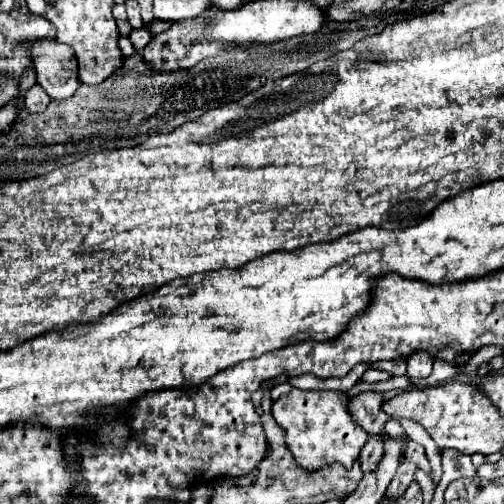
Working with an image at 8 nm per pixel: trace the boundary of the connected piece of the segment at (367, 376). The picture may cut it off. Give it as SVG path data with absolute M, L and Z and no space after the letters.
M368 369L360 381L364 383L378 383L390 379L392 375L390 373L384 373L384 371L378 371L378 369Z

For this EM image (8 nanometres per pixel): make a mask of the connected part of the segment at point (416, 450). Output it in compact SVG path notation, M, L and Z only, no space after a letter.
M404 441L404 461L418 465L418 467L420 467L422 471L426 471L428 475L432 473L430 463L428 463L428 459L426 459L426 455L424 455L424 447L422 447L422 445L418 445L418 443Z

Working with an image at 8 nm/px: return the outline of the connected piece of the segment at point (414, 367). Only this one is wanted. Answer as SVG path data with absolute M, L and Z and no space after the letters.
M416 351L416 355L408 357L408 377L412 379L422 379L432 373L434 357L428 355L426 351Z

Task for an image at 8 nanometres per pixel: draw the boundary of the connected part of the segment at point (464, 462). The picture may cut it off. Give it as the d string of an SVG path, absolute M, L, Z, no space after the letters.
M442 449L442 471L444 471L444 475L438 483L444 483L444 485L448 485L450 481L460 479L460 477L476 475L470 455L464 455L460 451L448 451L448 449Z

